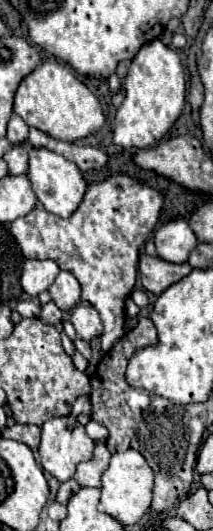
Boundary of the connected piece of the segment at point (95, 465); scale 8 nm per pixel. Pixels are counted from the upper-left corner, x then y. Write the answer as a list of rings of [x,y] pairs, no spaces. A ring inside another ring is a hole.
[[[96,442],[94,446],[94,456],[92,460],[88,462],[82,462],[78,468],[76,468],[76,480],[80,486],[100,486],[100,478],[104,474],[104,470],[108,468],[108,462],[110,462],[110,452],[106,448],[104,442]]]

